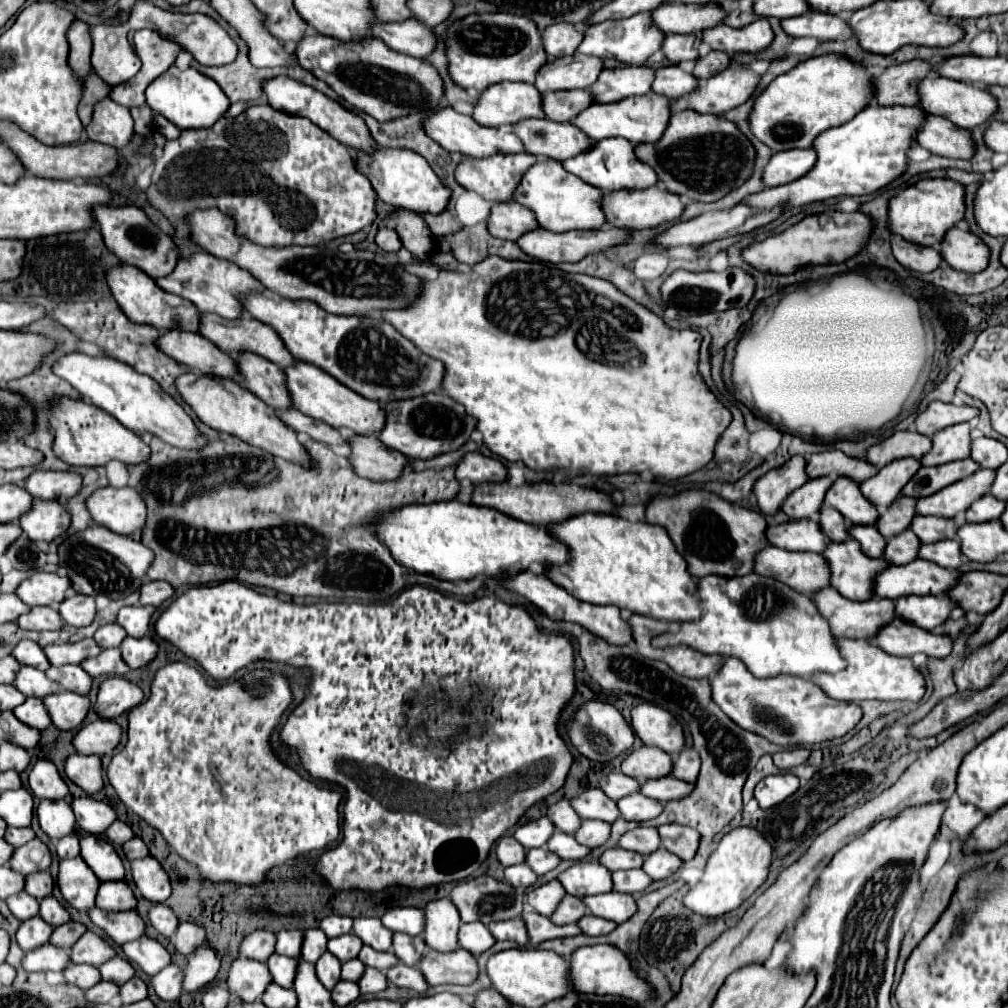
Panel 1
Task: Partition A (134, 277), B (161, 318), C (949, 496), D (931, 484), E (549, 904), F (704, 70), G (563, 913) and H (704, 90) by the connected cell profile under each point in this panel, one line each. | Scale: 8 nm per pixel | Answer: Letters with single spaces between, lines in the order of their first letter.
A B
C
D
E
F
G
H

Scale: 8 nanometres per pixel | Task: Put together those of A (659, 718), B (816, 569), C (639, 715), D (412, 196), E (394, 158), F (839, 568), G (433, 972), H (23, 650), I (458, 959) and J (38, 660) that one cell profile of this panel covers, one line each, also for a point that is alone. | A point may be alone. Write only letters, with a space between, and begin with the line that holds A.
A C
B
D E
F
G I
H J

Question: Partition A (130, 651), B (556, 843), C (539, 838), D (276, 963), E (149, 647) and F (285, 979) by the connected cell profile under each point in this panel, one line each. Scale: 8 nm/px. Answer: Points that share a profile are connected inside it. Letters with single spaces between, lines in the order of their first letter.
A E
B
C
D F

